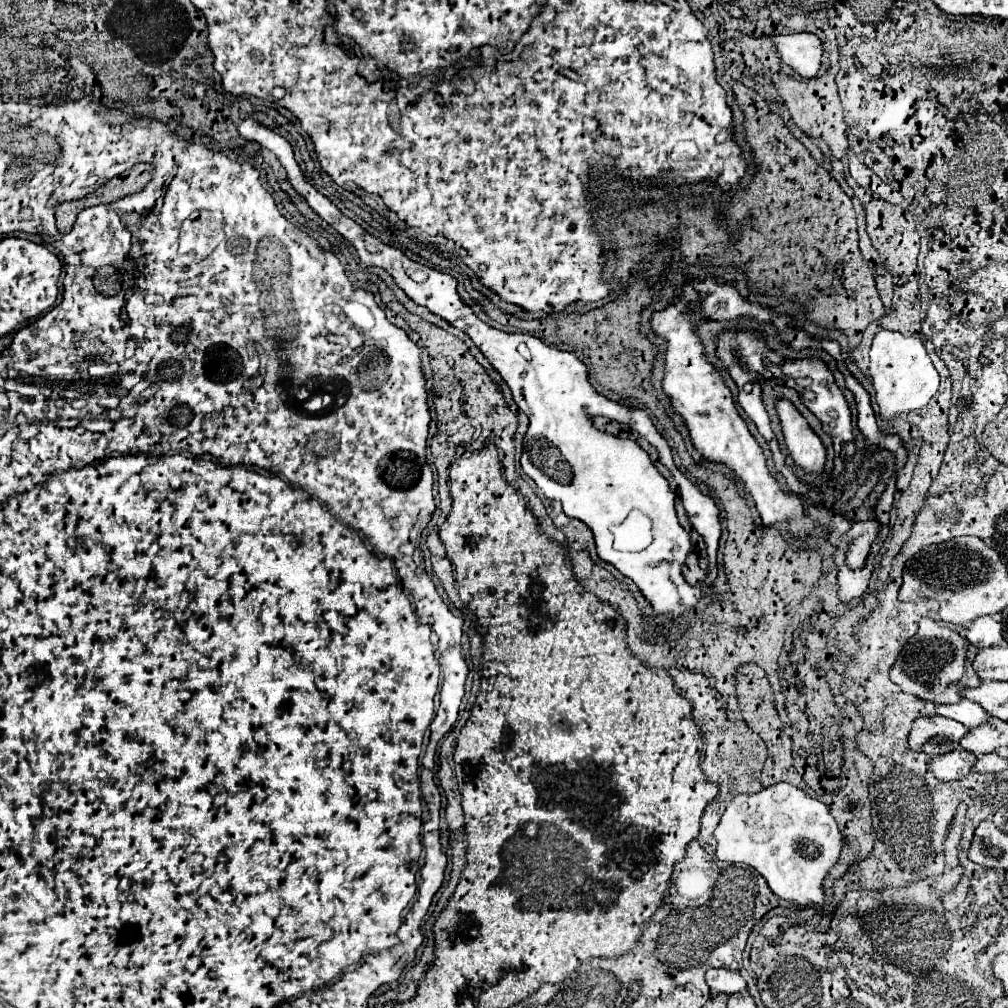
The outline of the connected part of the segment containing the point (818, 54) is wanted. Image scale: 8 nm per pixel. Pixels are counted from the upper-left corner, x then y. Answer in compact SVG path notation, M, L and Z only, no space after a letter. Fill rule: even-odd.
M814 34L770 36L782 60L794 68L802 78L814 78L822 60L822 42Z

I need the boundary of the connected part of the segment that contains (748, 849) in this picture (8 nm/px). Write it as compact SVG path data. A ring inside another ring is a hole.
M786 782L768 786L756 794L734 796L714 830L714 838L718 842L718 860L750 864L766 878L778 898L798 906L824 904L824 876L844 846L828 806Z

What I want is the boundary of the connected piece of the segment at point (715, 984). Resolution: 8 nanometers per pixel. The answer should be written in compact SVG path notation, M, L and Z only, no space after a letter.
M726 968L708 970L706 984L710 986L710 990L716 990L716 992L722 992L728 996L736 994L736 992L746 992L746 980L738 972L726 970Z

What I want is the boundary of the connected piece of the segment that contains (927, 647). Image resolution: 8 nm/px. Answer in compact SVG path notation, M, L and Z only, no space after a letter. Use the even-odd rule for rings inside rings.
M922 618L918 632L906 642L906 646L902 648L902 654L896 658L894 670L890 670L890 680L894 684L898 684L906 694L918 696L920 700L934 702L934 704L952 704L962 698L960 696L962 688L976 688L980 684L974 670L970 668L974 656L976 656L976 648L970 646L968 640L962 638L956 630L950 630L946 626L938 626L938 622L934 622L930 618Z

